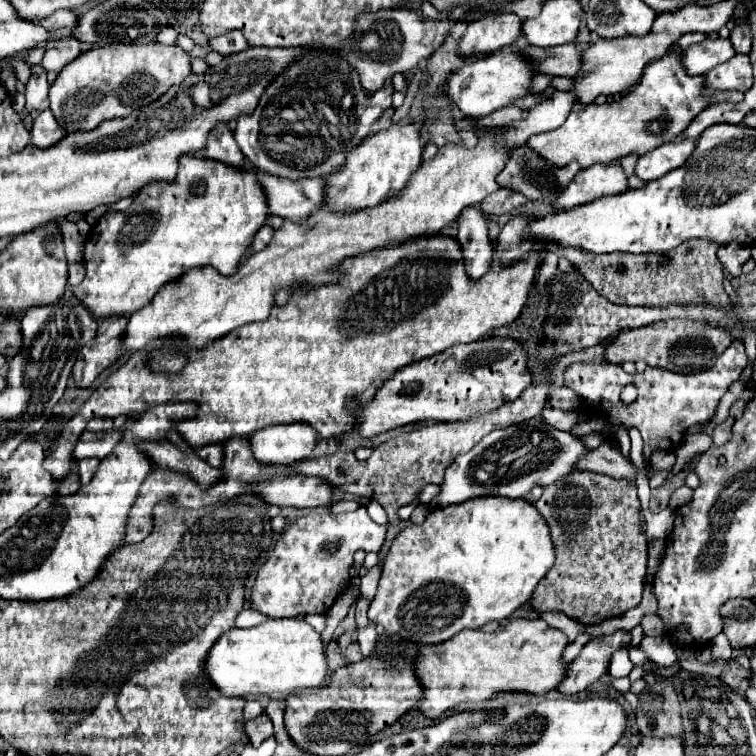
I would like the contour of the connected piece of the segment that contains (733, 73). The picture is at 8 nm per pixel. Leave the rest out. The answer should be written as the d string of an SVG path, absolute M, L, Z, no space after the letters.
M735 54L731 60L723 62L723 66L715 66L711 74L705 76L705 96L713 96L723 90L739 90L747 92L753 84L751 62L745 54Z

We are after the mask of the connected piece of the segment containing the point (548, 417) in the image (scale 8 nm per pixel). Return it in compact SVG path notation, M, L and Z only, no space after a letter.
M547 408L541 414L543 422L555 430L571 430L573 424L577 422L577 414L575 412L563 412L563 410L555 410L555 408Z

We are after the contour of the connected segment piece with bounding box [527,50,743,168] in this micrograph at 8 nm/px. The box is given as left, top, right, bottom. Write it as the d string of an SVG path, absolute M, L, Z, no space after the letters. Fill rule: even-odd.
M669 50L665 58L649 64L643 70L641 82L633 86L627 96L601 106L575 104L573 112L569 114L563 126L551 132L531 136L527 148L559 168L567 166L573 160L577 160L581 168L593 164L611 164L615 162L615 152L619 144L625 144L625 156L627 154L641 156L661 144L681 138L681 132L689 126L691 118L695 118L705 106L713 102L737 104L741 100L743 94L727 92L727 94L715 94L715 98L707 102L707 98L703 98L703 78L687 78L687 74L683 74L683 66L679 66L679 52ZM615 126L623 126L623 128L615 128ZM649 126L657 126L657 134L653 134ZM617 132L623 132L625 136L617 136Z

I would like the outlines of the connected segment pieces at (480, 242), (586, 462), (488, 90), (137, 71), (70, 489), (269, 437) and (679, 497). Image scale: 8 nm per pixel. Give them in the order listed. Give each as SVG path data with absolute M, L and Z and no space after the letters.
M469 206L459 216L459 244L463 252L465 272L471 280L479 280L491 268L493 246L487 236L487 220L477 206Z
M601 444L599 448L589 450L585 456L579 458L575 468L607 474L611 478L637 478L633 462L625 458L615 444Z
M507 46L499 50L499 54L489 54L473 64L463 64L453 76L447 78L447 82L439 88L439 94L451 98L451 102L459 108L463 116L479 118L513 104L515 98L529 94L529 84L533 76L537 76L535 70L531 70L531 66L527 66L527 62L519 58L519 52Z
M115 44L97 46L69 62L49 88L51 110L67 132L93 130L103 120L123 118L131 110L143 108L163 96L173 84L191 74L191 58L177 46L149 44Z
M77 462L73 464L73 474L69 474L67 480L63 480L63 486L57 488L57 494L75 494L79 490L79 476L77 476Z
M307 424L269 426L247 436L253 458L263 464L295 464L317 446L315 432Z
M681 486L679 490L675 490L675 492L673 492L671 502L669 502L669 508L671 508L671 510L675 510L677 506L683 506L683 502L689 502L689 496L691 496L689 488L687 488L687 486Z

